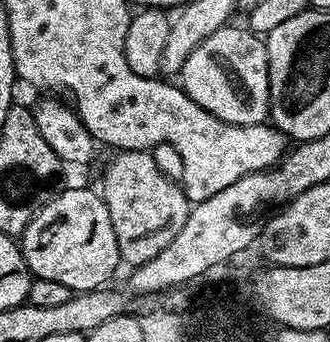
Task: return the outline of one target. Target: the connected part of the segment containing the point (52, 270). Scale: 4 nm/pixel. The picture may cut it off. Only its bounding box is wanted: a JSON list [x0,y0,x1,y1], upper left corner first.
[21,188,121,294]

